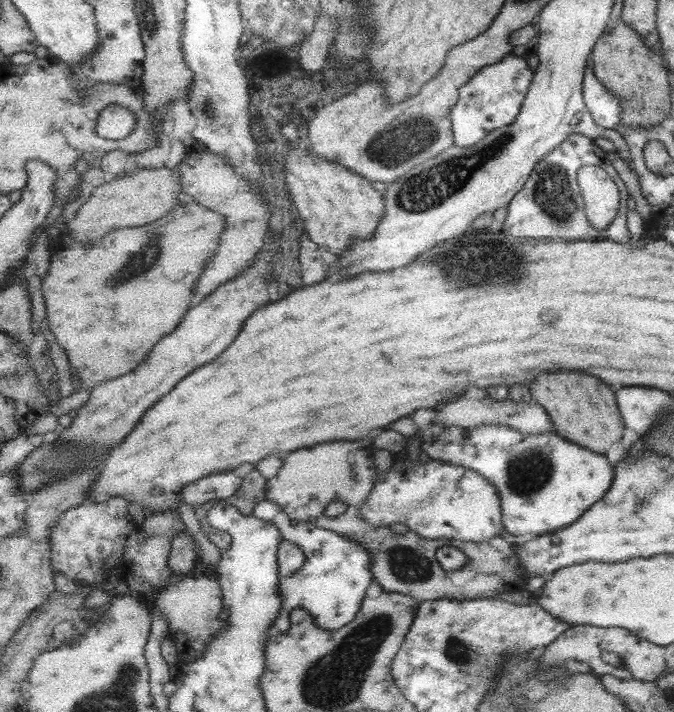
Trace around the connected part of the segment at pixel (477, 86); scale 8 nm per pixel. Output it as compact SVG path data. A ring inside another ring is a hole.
M527 51L507 55L500 63L482 68L468 84L460 88L459 102L452 110L452 123L457 146L472 147L490 132L513 124L534 80L535 70L529 68Z

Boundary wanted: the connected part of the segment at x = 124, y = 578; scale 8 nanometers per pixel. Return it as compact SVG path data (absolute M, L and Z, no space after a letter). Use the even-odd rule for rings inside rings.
M120 496L101 502L89 499L61 515L60 522L52 528L50 536L52 567L56 573L65 573L79 584L88 584L94 589L104 588L117 597L131 596L149 608L157 600L158 595L173 584L171 580L175 574L169 566L173 542L159 535L146 537L142 526L131 521L131 515L127 511L127 502L127 499Z

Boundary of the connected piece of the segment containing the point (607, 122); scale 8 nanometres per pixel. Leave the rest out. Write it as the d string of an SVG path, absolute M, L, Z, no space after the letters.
M593 66L587 68L584 80L584 99L596 123L603 128L616 128L622 122L626 111L624 100L601 84Z

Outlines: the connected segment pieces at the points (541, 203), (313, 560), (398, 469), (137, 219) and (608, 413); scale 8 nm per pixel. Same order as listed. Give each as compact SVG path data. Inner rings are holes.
M582 134L571 135L560 147L550 152L532 172L526 185L508 206L506 219L501 231L521 238L559 238L563 240L595 241L597 239L617 240L621 244L632 242L635 236L629 232L629 192L607 154L595 144L594 139ZM597 165L605 167L621 192L621 210L617 220L609 230L595 228L587 215L584 194L578 181L578 172L582 166Z
M270 500L260 502L255 507L254 515L275 523L281 529L283 539L300 546L306 557L306 563L301 569L280 579L280 595L284 600L284 607L270 632L288 634L292 627L292 612L296 609L312 613L316 623L325 630L339 630L352 623L361 610L367 588L374 583L373 574L369 571L373 562L368 548L359 540L315 524L297 522L293 525L288 512Z
M395 454L391 470L379 471L372 495L362 504L360 511L362 517L376 527L391 526L393 522L398 522L428 539L454 538L465 542L485 542L499 535L504 527L500 491L480 472L424 457L409 465L407 455L401 462L399 455Z
M163 166L159 169L137 169L123 176L114 176L115 180L107 184L111 190L105 192L105 184L94 188L89 200L83 203L69 225L70 236L82 244L94 244L109 232L119 228L144 226L163 218L179 203L182 190L180 168L177 171Z
M561 372L561 374L541 374L531 386L534 402L541 403L555 423L560 437L575 444L592 449L593 452L609 452L609 448L623 440L625 432L620 405L615 400L615 392L595 376Z

